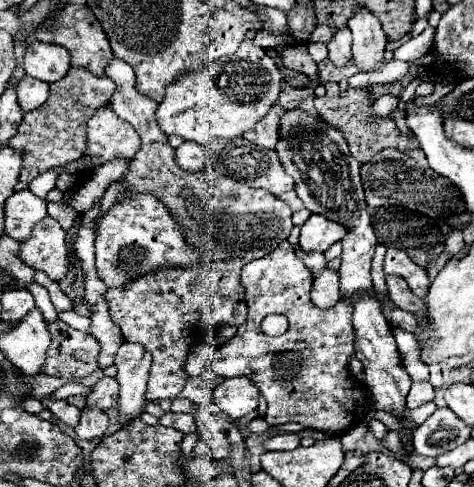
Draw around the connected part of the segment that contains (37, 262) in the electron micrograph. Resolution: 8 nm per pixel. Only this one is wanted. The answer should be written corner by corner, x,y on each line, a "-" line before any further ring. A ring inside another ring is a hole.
44,217
34,225
28,241
20,243
20,259
36,271
44,271
52,281
60,283
70,271
64,229
52,217

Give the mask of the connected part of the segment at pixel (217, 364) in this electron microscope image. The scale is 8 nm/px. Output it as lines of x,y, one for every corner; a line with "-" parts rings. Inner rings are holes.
282,241
272,253
262,259
250,261
242,269
242,285
246,287
246,303
248,303
248,319
232,339
228,339
210,361
210,367
220,377
236,377
244,375
252,379
260,387
260,393
266,397
266,421
270,425
280,425
288,421
298,421
304,427
342,433
352,425
352,411
348,395
354,395
354,423
362,415
362,409
368,403
366,391
356,385
348,371
348,359
354,355
354,329
352,329
352,299
342,297
336,307
318,309
310,301
310,287
312,287
312,271
294,255
294,249
288,241
-
270,313
282,313
290,321
290,329
280,337
268,337
262,333
260,323

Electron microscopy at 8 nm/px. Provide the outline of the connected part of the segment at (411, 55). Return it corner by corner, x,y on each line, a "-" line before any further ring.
428,29
420,37
412,37
410,41
406,41
406,45
398,47
394,51
394,59
400,59
400,61
418,61
422,55
426,55
430,51
432,41
434,41
434,29

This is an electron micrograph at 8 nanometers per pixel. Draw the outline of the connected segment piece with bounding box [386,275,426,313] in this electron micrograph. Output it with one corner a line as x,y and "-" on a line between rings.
388,275
386,283
388,283
390,299
396,307
400,307
404,311
410,311
410,313
426,313
426,303
408,289
408,285
402,277

